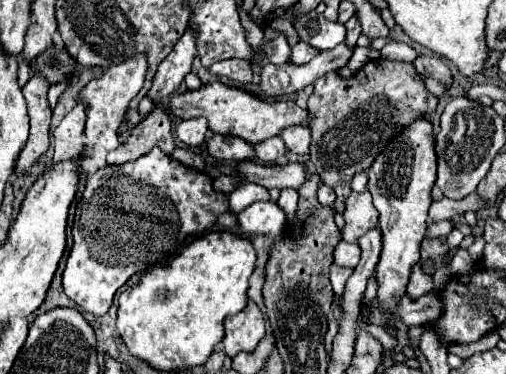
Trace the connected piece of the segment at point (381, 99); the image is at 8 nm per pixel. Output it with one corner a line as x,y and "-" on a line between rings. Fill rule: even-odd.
377,58
367,62
349,78
341,78
337,72
331,72
315,82
315,92
309,96
309,112
313,116
309,122
309,128
313,132
309,156
321,182
335,190
337,200
333,208
337,212
345,210
345,198
347,194
351,194
353,176
357,172
369,170
371,162
375,162
387,142
395,134
399,134
399,130
407,128
407,124
419,118
431,118
437,104
439,98
435,98
425,88
425,82
421,80
415,66
397,60
-
381,116
387,116
387,120
383,120

